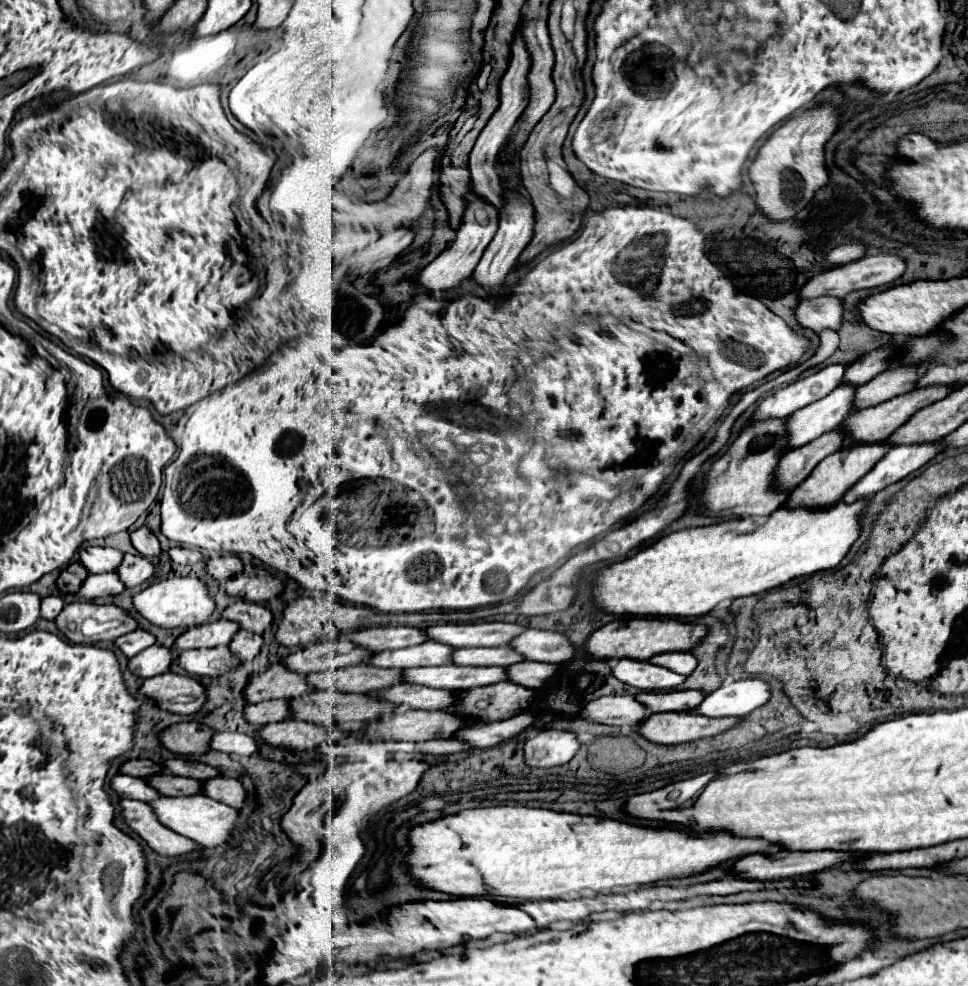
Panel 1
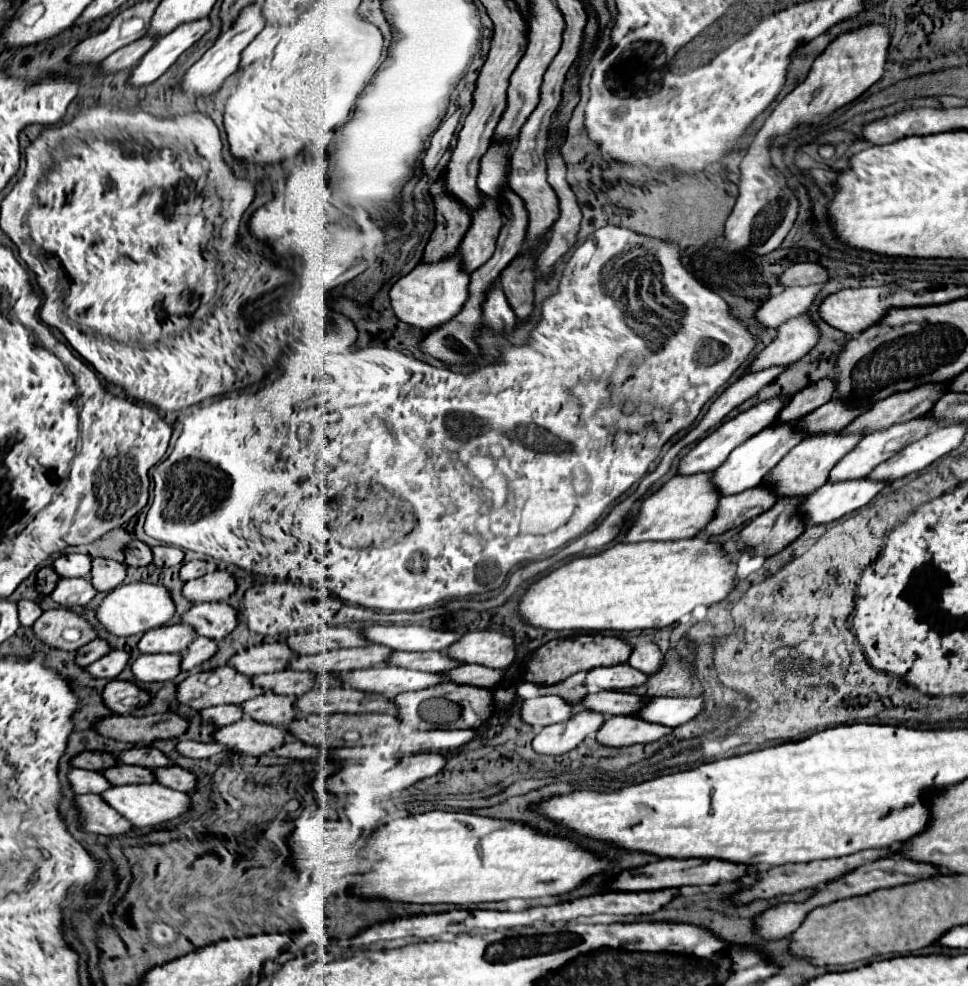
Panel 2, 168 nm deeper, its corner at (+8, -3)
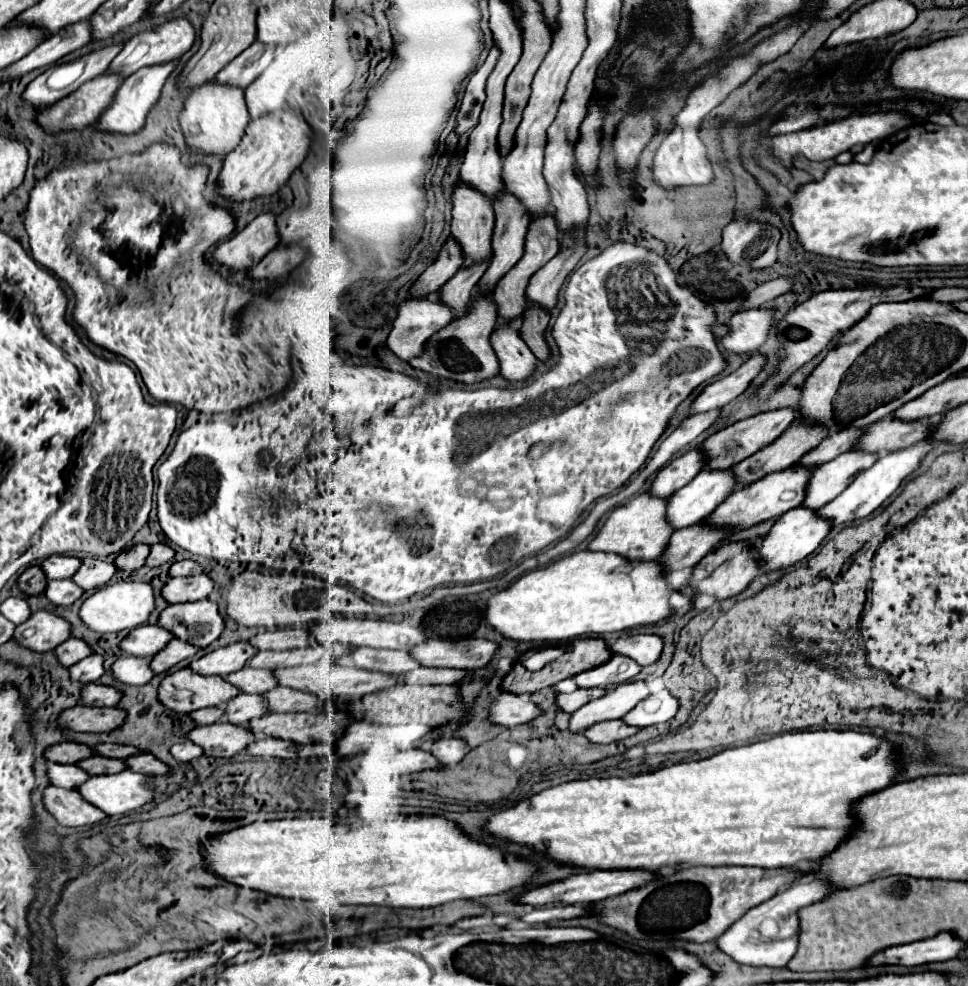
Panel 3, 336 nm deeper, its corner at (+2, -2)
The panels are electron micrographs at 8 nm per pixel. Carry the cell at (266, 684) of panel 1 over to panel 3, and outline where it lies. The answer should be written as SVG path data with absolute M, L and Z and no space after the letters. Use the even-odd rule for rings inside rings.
M180 669L162 679L158 697L162 705L176 713L192 713L202 707L216 707L238 697L242 691L224 677L200 675L192 669Z

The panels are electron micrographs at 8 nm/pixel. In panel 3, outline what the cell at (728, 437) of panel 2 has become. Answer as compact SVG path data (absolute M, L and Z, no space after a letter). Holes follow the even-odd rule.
M700 447L684 453L682 457L670 461L654 479L654 485L650 489L652 495L658 497L670 497L684 485L692 481L702 469L706 469L706 453L700 451Z

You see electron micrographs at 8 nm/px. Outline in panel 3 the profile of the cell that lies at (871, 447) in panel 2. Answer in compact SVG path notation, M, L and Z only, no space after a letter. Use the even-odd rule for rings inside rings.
M852 449L820 465L812 473L812 485L808 485L808 497L804 501L804 507L810 507L810 509L824 507L828 501L840 495L858 473L872 467L878 459L880 459L880 453Z

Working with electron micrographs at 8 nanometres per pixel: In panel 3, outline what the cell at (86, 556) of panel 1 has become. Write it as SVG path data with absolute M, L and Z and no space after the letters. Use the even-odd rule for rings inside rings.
M52 555L42 561L42 569L48 579L68 579L74 577L74 573L80 569L82 561L78 557L70 555Z

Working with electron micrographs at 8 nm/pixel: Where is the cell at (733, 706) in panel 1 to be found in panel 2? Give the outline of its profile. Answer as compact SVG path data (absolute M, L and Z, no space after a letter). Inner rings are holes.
M654 696L646 700L646 706L642 712L632 714L632 716L640 716L646 722L652 724L662 724L662 726L680 726L688 720L692 720L694 716L700 714L700 710L704 708L702 698L666 698L666 696Z

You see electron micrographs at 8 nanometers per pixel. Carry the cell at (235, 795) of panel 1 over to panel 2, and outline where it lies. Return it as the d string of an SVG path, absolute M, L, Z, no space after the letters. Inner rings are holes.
M164 766L158 770L152 770L156 782L160 782L162 786L168 786L172 790L180 790L180 792L192 792L198 784L192 772L180 768L180 766Z

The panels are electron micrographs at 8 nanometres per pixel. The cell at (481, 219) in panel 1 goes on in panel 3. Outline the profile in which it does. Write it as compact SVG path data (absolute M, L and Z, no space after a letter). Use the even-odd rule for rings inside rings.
M428 293L422 297L408 297L398 305L398 317L394 321L394 329L388 335L388 347L404 361L410 361L412 357L416 357L416 353L420 353L420 345L424 345L424 341L428 337L432 337L432 333L440 331L444 325L448 325L448 321L452 321L454 317L454 309L450 309L444 301L442 301L442 293Z

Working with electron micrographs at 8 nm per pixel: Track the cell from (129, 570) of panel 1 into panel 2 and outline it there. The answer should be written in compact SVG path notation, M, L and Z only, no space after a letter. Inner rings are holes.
M94 558L92 570L90 570L90 584L98 592L110 592L114 590L126 576L126 566L116 560L106 558Z

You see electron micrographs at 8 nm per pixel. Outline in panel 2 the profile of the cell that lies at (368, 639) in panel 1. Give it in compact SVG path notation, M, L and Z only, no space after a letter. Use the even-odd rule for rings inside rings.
M328 626L324 630L312 630L306 634L292 634L284 638L284 642L294 650L294 654L318 654L336 648L354 648L354 646L368 646L356 628L346 626Z

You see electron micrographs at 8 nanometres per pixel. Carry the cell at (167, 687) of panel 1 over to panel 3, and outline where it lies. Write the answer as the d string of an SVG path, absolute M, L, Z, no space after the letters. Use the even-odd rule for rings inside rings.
M90 683L84 687L84 703L108 703L108 707L116 707L122 699L122 693L112 685Z

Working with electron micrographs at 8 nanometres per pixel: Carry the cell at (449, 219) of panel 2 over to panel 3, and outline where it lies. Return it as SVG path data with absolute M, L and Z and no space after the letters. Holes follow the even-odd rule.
M448 237L442 245L436 261L426 267L426 271L416 279L410 293L436 293L450 277L464 265L464 253L454 237Z

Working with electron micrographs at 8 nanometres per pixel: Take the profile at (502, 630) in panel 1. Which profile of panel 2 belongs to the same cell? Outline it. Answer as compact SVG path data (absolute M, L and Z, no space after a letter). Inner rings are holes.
M370 624L362 628L362 636L380 646L390 646L390 650L406 650L406 652L444 652L446 648L460 638L456 632L432 630L428 626L416 624Z

